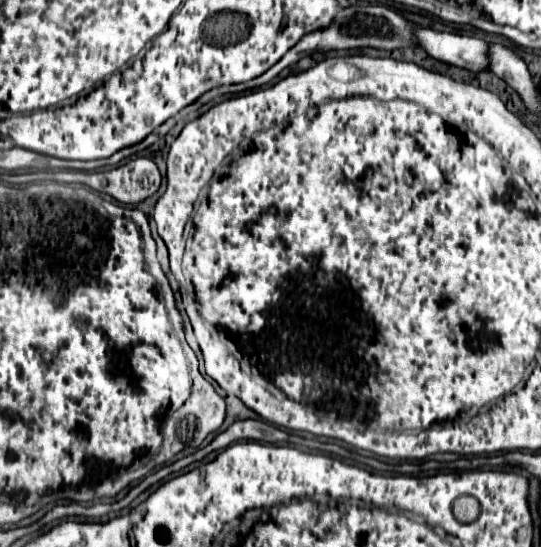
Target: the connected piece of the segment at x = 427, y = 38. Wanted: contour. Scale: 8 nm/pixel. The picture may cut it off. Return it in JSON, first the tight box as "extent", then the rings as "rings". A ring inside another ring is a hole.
{"extent":[414,26,490,72],"rings":[[[416,26],[414,32],[432,58],[470,72],[490,70],[490,52],[486,52],[488,44],[484,40],[452,32],[436,32],[422,26]]]}

